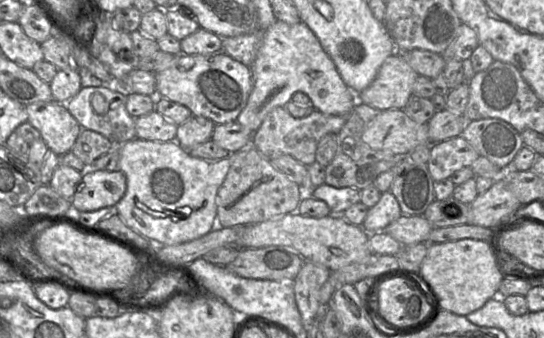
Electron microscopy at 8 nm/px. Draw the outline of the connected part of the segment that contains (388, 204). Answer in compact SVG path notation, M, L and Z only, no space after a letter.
M391 191L381 194L379 201L368 209L362 228L368 233L384 231L402 215L399 203Z

